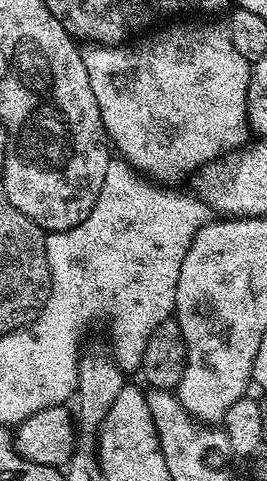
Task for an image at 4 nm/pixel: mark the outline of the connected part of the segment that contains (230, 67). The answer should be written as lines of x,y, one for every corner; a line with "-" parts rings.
199,23
196,25
196,27
167,27
164,29
163,35
151,35
148,37
148,39
142,39
143,38
140,38
138,41
128,42
126,45
91,45
82,52
83,60
85,61
85,73
89,73
89,86
93,88
93,97
97,97
97,109
101,111
101,121
103,122
103,127
107,131
108,140
110,140
110,142
113,144
114,150
118,152
118,154
122,156
126,162
130,163
136,171
142,173
144,176
150,177
155,181
167,181
163,179
179,179
182,177
182,175
189,174
190,171
193,171
192,173
198,172
200,169
206,168
203,166
205,166
210,159
215,159
218,157
218,155
221,155
221,157
226,156
228,153
242,148
244,144
248,142
247,135
249,136
249,126
247,122
246,111
246,89
249,87
251,63
245,57
241,57
241,53
237,53
237,49
233,49
233,41
227,35
226,30
224,30
220,24
218,27
218,25
215,23

